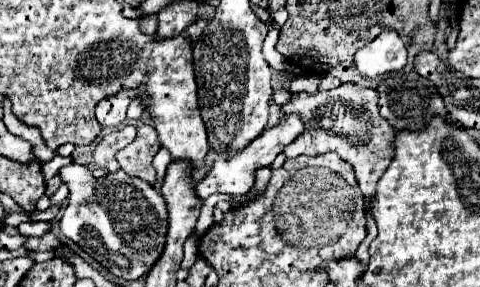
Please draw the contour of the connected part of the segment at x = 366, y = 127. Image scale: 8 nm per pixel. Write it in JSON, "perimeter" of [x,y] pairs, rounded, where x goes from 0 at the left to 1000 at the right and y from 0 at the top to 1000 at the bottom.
{"perimeter":[[[710,293],[698,314],[685,321],[660,321],[660,328],[610,328],[610,341],[585,369],[592,401],[619,394],[635,425],[635,460],[615,481],[602,509],[590,516],[590,537],[598,551],[615,551],[623,537],[640,544],[665,544],[681,530],[706,537],[719,564],[727,564],[740,592],[744,641],[760,690],[769,697],[765,746],[777,746],[777,697],[781,697],[781,648],[790,613],[802,599],[802,585],[815,564],[819,544],[819,488],[823,488],[823,446],[790,404],[790,321],[785,314],[760,314],[740,293]]]}

